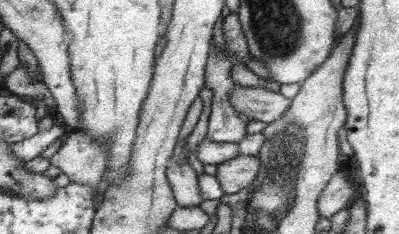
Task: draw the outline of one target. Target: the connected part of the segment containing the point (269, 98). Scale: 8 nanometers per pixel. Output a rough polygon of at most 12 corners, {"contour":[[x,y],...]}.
{"contour":[[237,85],[230,101],[246,120],[267,125],[292,105],[279,91]]}

